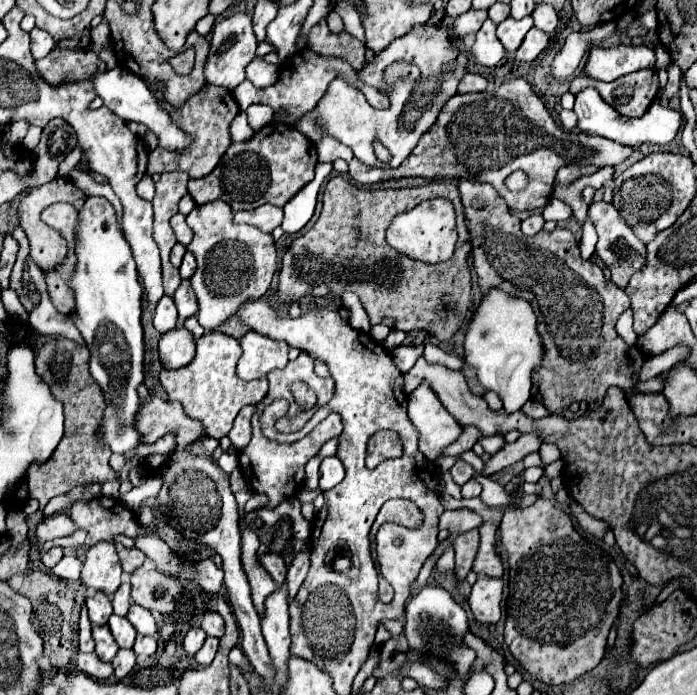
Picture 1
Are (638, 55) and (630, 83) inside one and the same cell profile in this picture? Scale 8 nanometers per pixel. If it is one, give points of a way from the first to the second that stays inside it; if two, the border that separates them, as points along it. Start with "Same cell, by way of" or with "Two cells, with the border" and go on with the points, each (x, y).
Two cells, with the border (584, 70), (590, 77), (607, 83), (625, 76), (625, 74), (632, 74), (633, 72), (646, 69), (656, 69)

